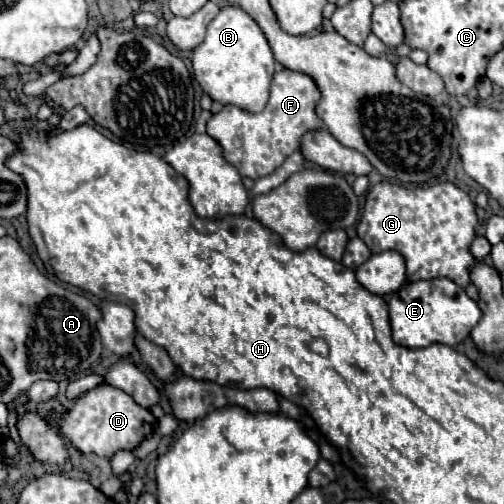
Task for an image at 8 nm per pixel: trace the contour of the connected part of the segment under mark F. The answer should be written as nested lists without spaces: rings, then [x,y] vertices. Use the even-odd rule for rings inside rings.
[[[279,70],[273,74],[271,94],[263,112],[247,114],[235,106],[223,106],[223,110],[213,114],[207,122],[207,134],[217,140],[217,144],[223,148],[223,158],[233,164],[241,176],[257,180],[271,174],[283,164],[285,156],[299,150],[301,136],[305,132],[323,128],[321,118],[315,114],[319,98],[321,90],[309,74]]]

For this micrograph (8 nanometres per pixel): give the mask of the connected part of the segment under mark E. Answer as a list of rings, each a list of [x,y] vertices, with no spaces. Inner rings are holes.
[[[449,278],[407,282],[389,296],[387,304],[393,340],[405,348],[425,348],[431,344],[447,344],[455,348],[463,338],[469,336],[471,328],[483,316],[477,302],[473,302],[465,290]],[[441,292],[449,292],[449,296],[443,296]]]

